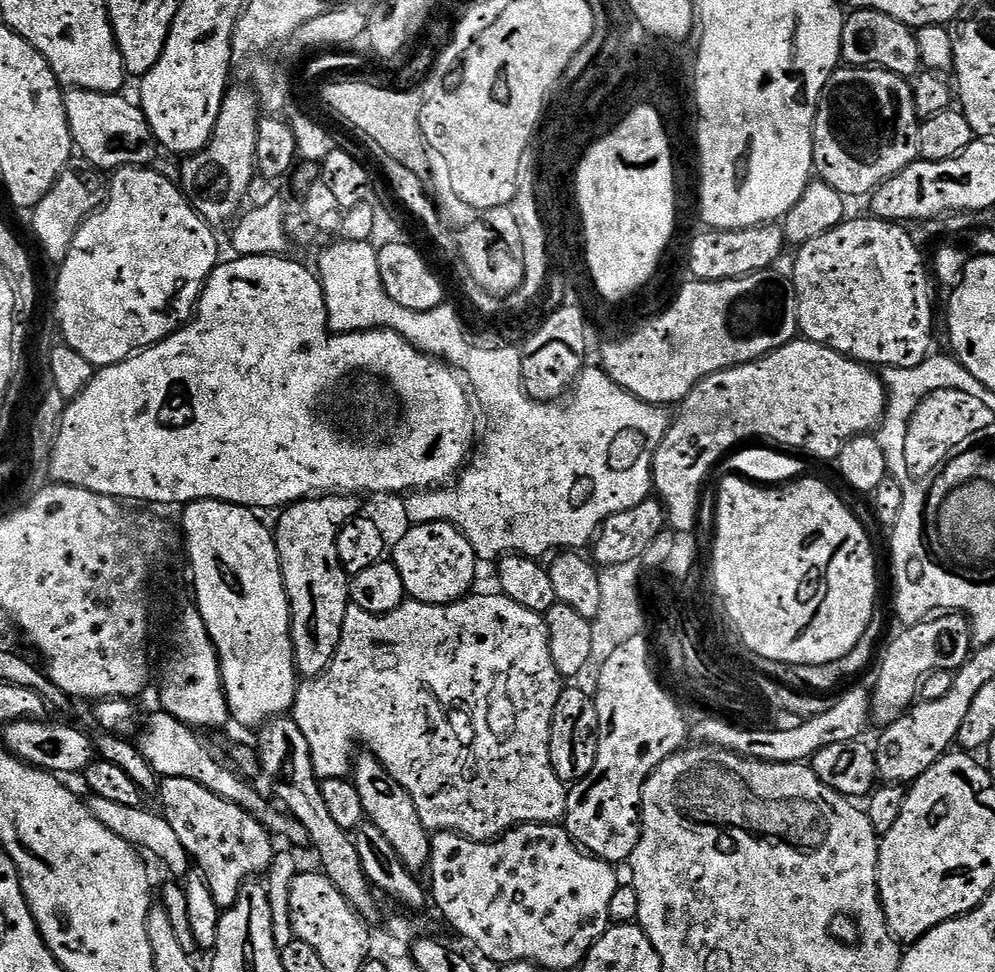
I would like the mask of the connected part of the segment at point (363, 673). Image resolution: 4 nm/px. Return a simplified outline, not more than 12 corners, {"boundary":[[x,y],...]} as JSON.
{"boundary":[[502,594],[349,603],[290,719],[429,833],[564,819],[548,625]]}

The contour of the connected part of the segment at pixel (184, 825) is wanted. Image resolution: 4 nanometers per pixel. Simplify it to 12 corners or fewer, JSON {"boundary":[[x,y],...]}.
{"boundary":[[161,779],[159,811],[222,910],[272,867],[273,837],[234,802]]}

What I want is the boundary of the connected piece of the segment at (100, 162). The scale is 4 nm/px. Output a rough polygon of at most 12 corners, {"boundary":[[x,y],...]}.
{"boundary":[[64,93],[73,145],[101,170],[158,153],[139,103]]}

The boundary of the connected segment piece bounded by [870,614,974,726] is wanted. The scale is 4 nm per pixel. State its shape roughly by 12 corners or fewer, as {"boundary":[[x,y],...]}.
{"boundary":[[963,614],[910,624],[871,689],[872,720],[893,724],[932,672],[955,673],[974,651]]}

